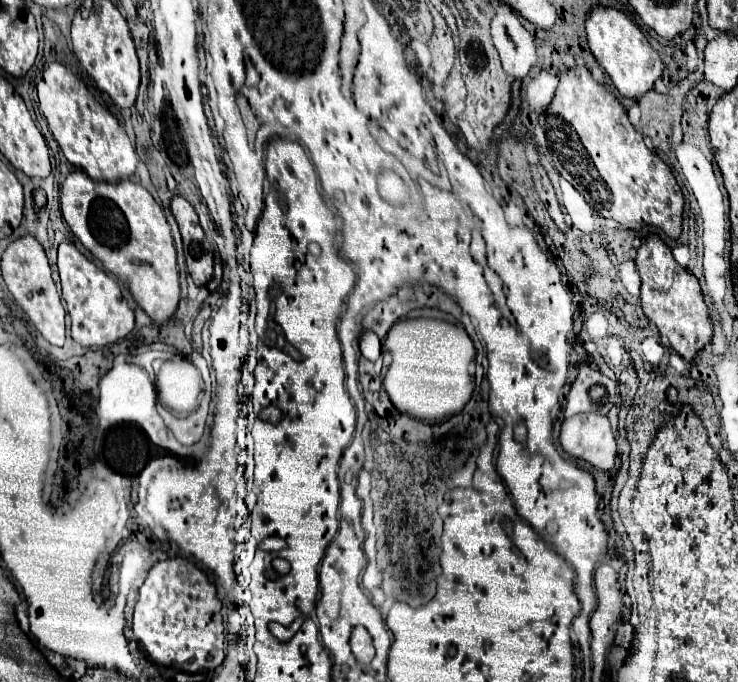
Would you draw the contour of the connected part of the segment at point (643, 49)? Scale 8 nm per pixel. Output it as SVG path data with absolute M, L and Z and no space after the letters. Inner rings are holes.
M596 6L586 20L586 34L588 34L588 44L598 60L598 64L606 70L610 76L612 84L616 90L630 100L638 100L646 92L654 88L654 82L662 76L664 64L658 56L658 52L650 46L642 30L620 10L616 8L604 8Z

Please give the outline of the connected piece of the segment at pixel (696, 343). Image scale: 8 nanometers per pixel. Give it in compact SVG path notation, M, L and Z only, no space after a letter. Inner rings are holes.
M650 234L648 240L638 248L636 268L642 278L640 304L644 314L654 320L670 348L692 362L696 354L706 344L710 344L712 338L712 320L708 316L708 306L704 302L700 282L674 260L670 248L656 234Z

